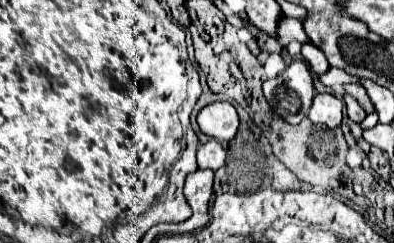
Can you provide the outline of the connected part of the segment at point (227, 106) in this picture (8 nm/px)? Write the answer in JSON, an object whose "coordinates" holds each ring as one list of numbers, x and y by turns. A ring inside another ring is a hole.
{"coordinates":[[211,102,197,114,201,132,217,140,233,140,239,128,239,116,231,102]]}

